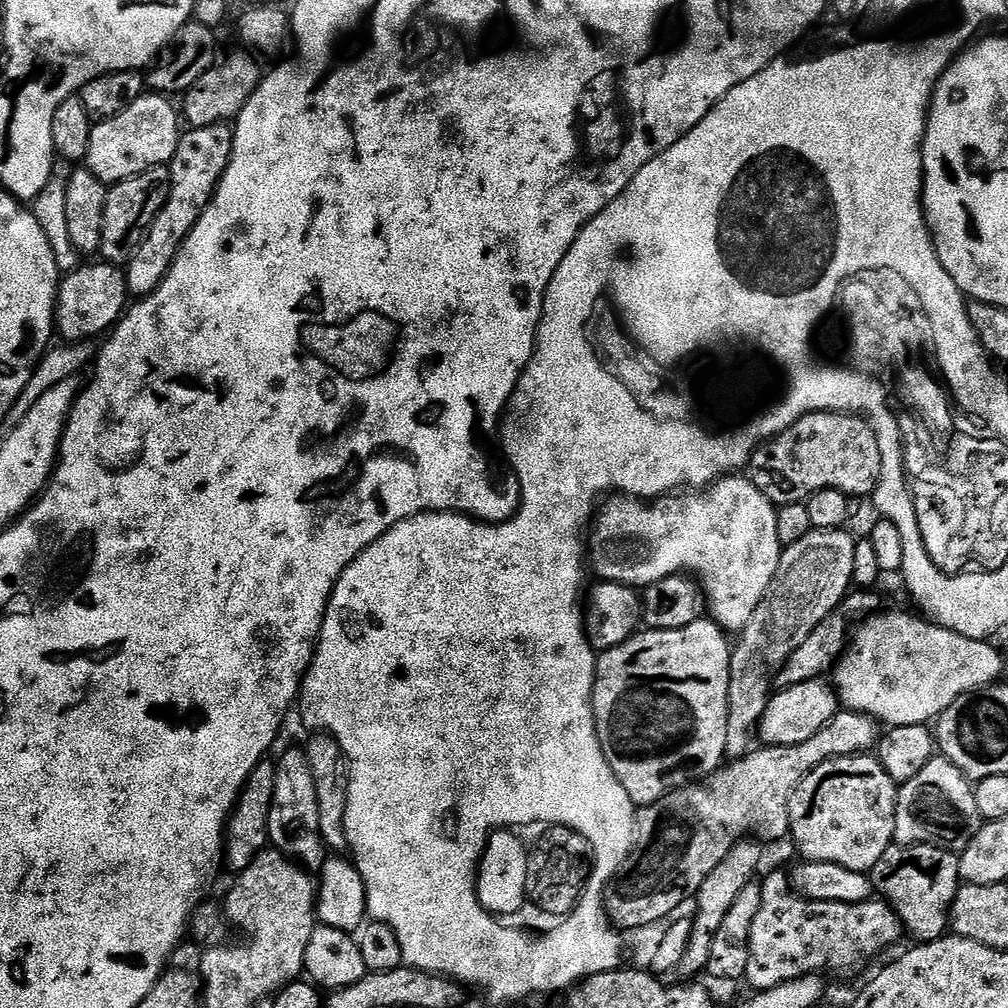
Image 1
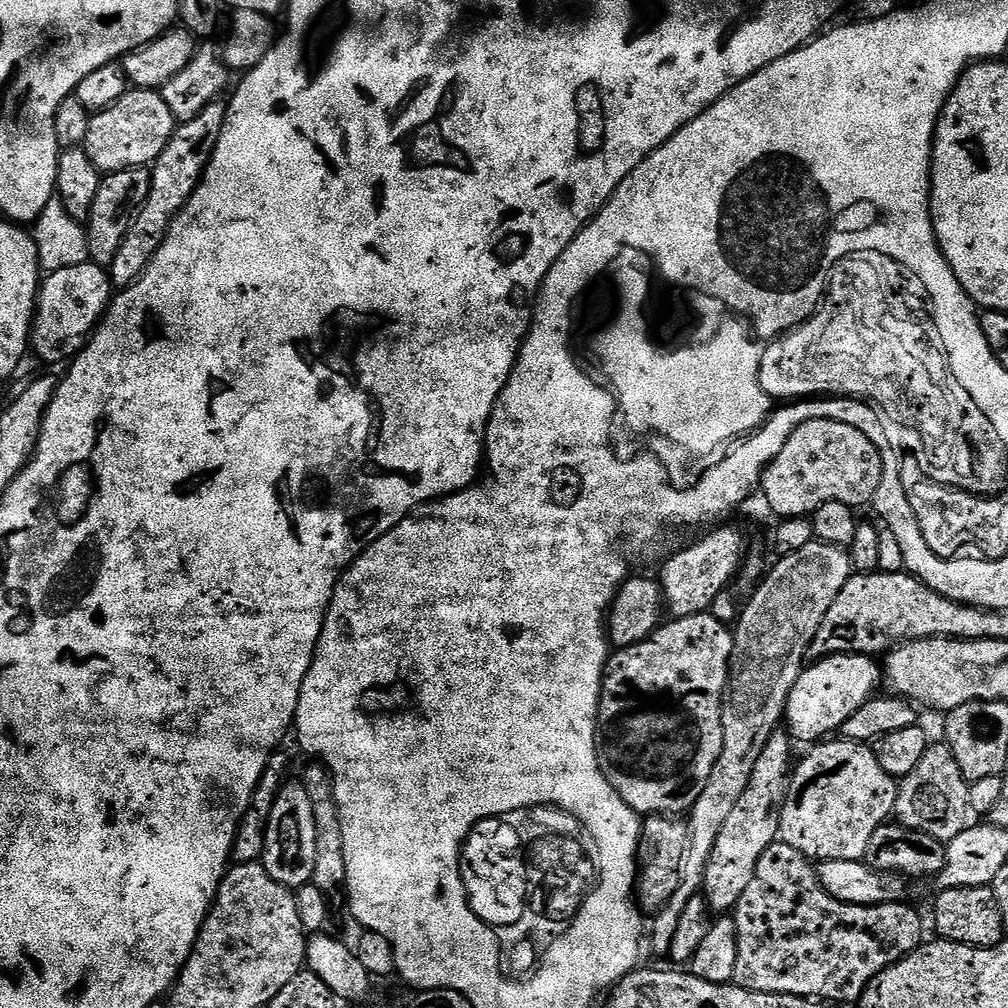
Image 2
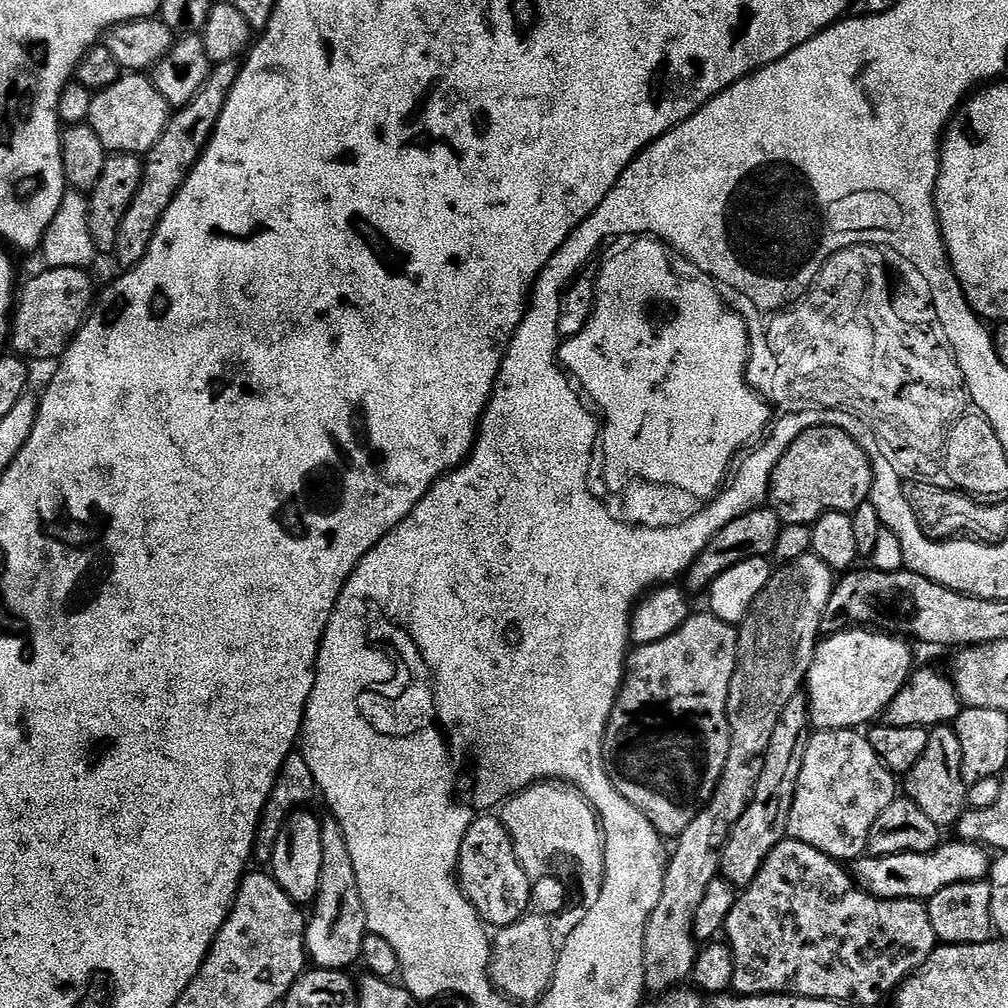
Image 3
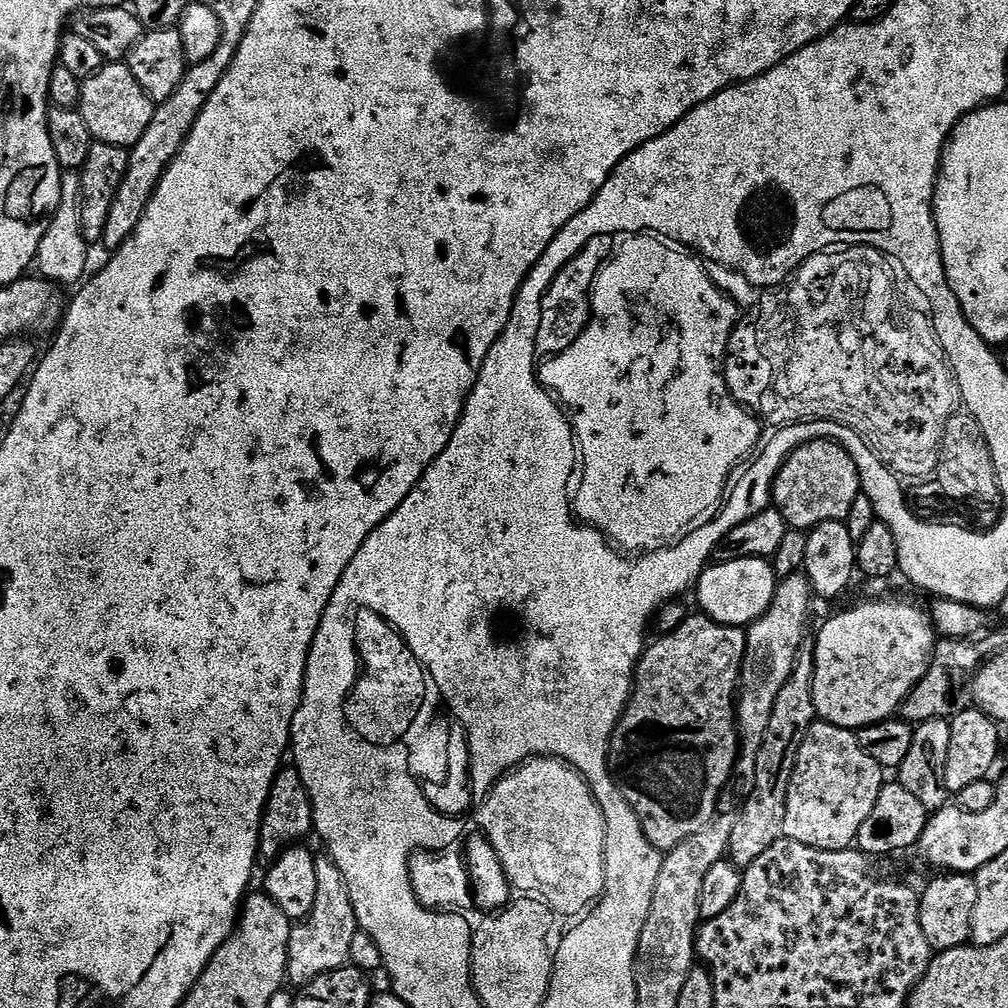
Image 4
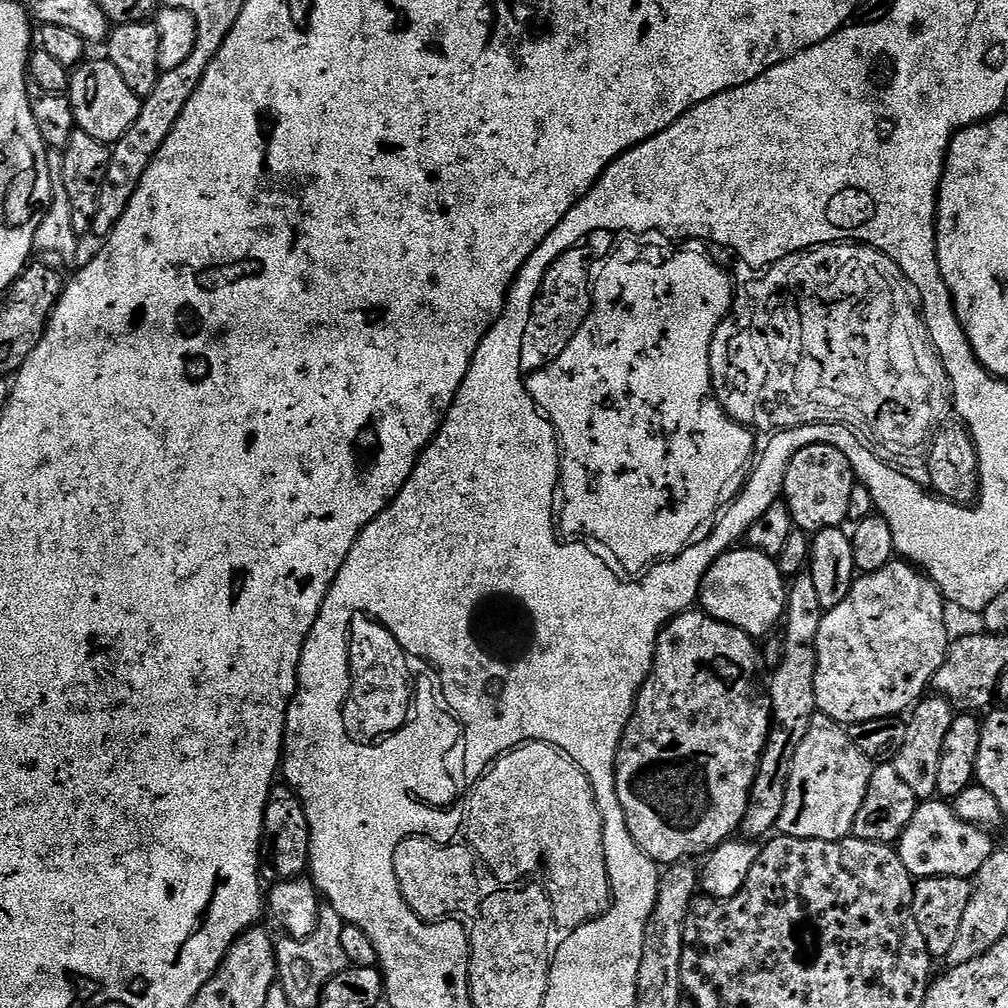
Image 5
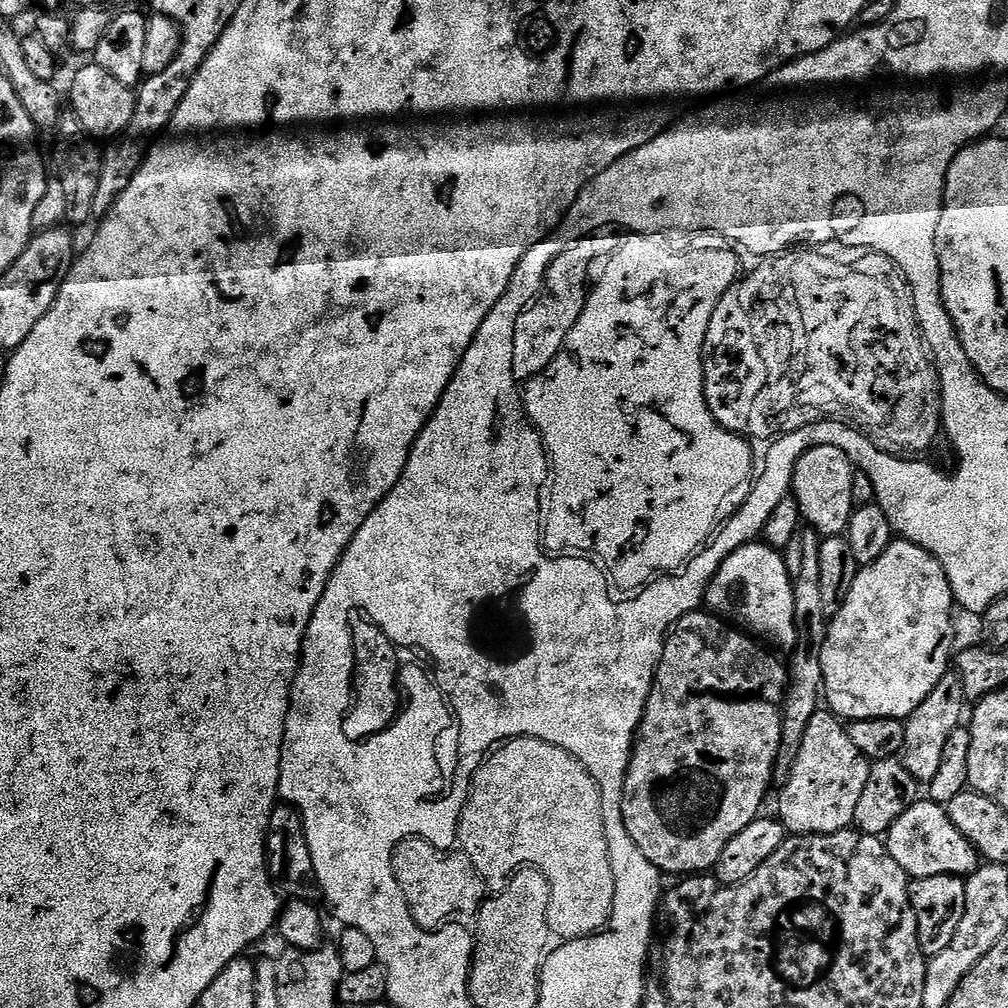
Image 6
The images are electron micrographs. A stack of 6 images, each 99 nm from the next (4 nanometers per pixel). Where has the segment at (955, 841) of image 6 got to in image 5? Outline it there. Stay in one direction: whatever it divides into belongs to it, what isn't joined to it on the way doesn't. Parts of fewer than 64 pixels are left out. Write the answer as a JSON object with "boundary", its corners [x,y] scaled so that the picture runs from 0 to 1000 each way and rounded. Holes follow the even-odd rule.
{"boundary":[[[933,792],[919,794],[909,799],[907,812],[899,819],[891,834],[891,844],[895,859],[907,871],[923,869],[945,869],[946,871],[967,870],[970,863],[986,844],[985,826],[971,821],[957,813],[951,813],[945,806],[943,797]]]}

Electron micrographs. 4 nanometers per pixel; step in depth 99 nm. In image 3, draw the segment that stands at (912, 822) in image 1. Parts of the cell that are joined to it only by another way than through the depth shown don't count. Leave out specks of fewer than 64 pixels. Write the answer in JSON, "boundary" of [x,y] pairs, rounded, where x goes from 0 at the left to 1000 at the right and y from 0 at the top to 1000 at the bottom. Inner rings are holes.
{"boundary":[[[934,720],[922,725],[919,742],[915,744],[915,752],[899,768],[895,782],[900,793],[915,808],[929,817],[934,823],[943,822],[958,805],[958,779],[952,773],[952,741],[947,725],[943,721]]]}

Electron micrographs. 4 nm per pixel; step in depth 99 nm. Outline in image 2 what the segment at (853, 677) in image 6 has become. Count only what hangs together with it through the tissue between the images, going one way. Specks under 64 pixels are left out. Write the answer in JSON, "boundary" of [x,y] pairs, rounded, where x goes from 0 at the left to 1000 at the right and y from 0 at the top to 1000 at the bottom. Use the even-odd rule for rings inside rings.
{"boundary":[[[820,651],[817,655],[809,656],[805,661],[799,662],[798,668],[788,677],[788,685],[784,685],[782,699],[778,705],[780,725],[787,735],[798,737],[798,740],[806,740],[826,728],[832,727],[837,719],[860,694],[866,693],[867,688],[875,679],[875,663],[866,652],[863,651]]]}

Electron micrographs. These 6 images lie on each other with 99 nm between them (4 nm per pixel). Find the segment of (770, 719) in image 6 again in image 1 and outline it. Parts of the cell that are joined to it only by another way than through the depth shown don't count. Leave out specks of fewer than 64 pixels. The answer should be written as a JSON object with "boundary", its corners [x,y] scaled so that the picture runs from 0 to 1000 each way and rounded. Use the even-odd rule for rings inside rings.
{"boundary":[[[696,613],[692,617],[685,617],[685,621],[677,621],[677,625],[635,625],[626,631],[617,641],[609,641],[605,645],[594,648],[591,652],[591,676],[587,682],[587,707],[591,713],[591,727],[595,739],[599,741],[601,756],[605,756],[605,764],[617,776],[617,784],[625,788],[627,797],[642,800],[664,790],[680,778],[693,776],[713,766],[720,754],[720,728],[722,727],[722,693],[724,692],[724,657],[727,640],[722,639],[723,632],[717,623],[705,613]]]}

